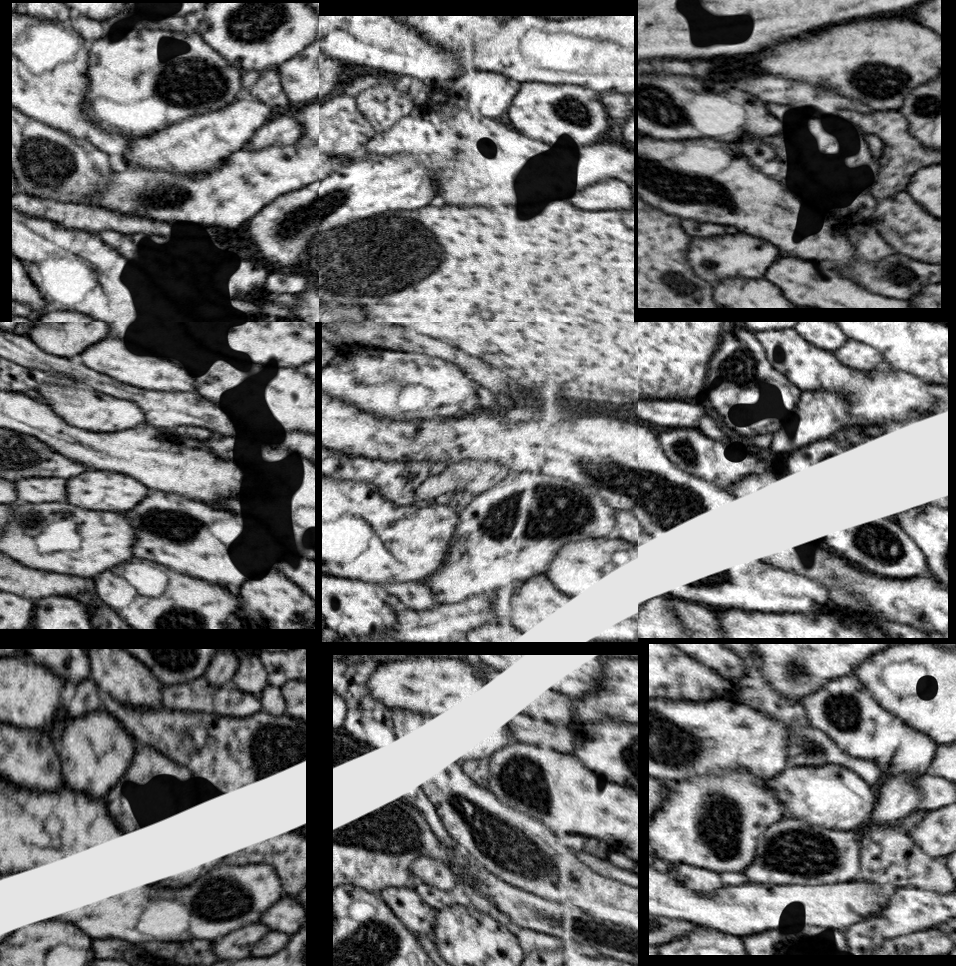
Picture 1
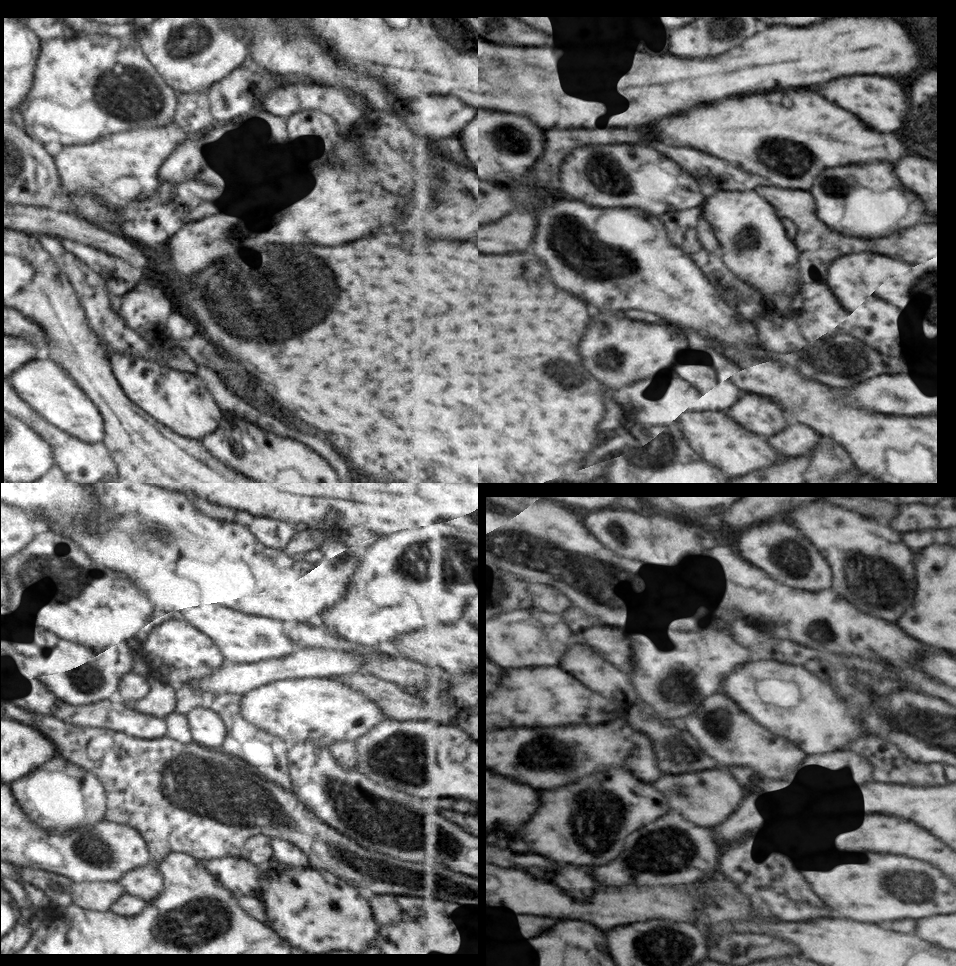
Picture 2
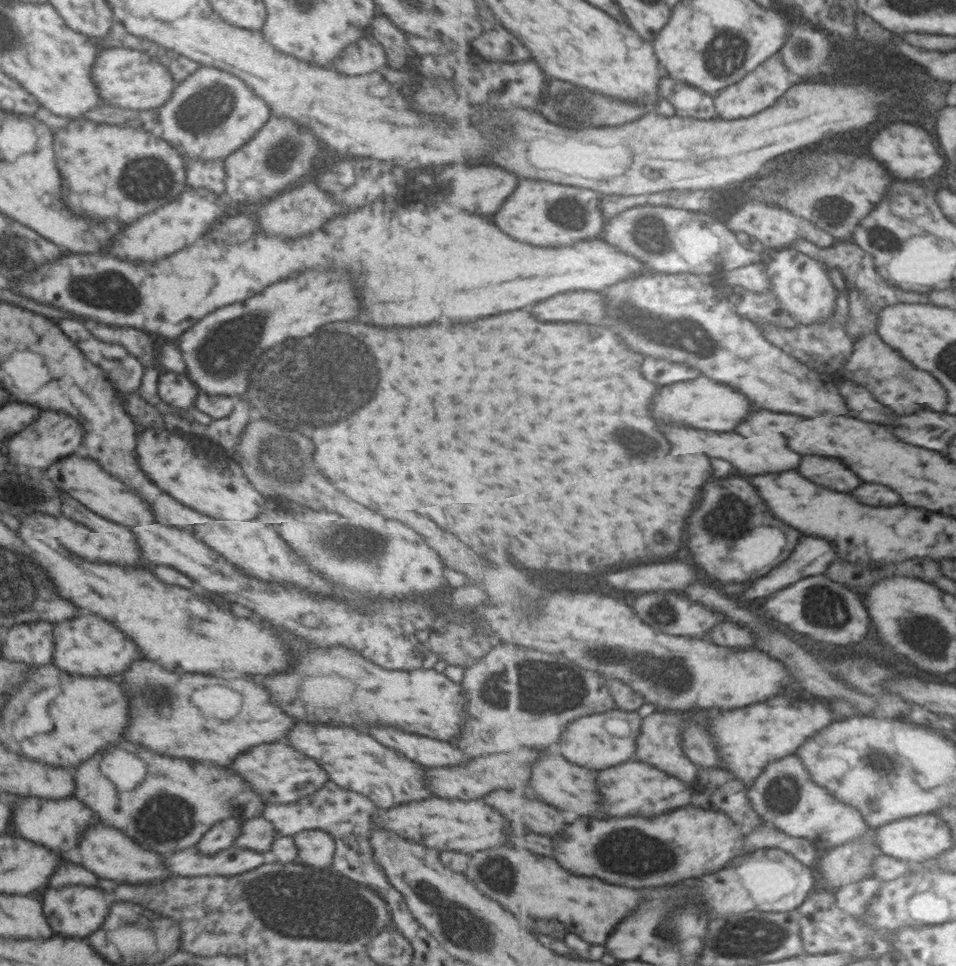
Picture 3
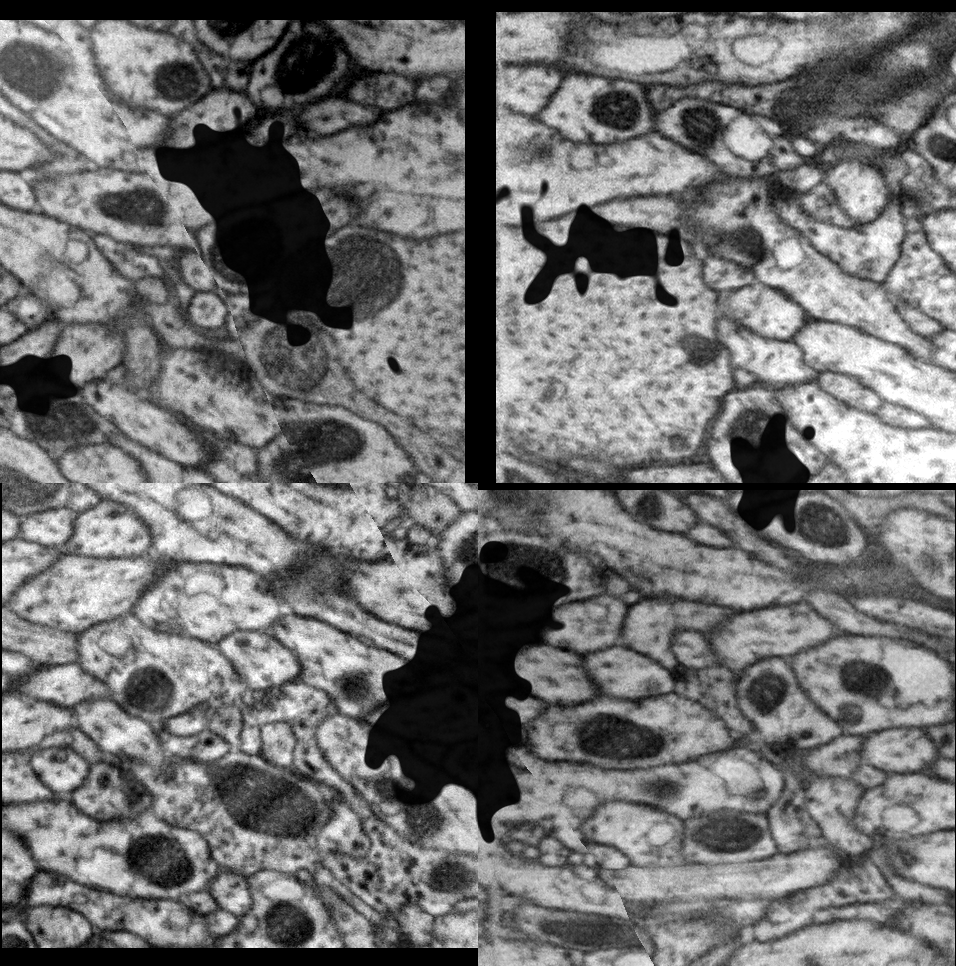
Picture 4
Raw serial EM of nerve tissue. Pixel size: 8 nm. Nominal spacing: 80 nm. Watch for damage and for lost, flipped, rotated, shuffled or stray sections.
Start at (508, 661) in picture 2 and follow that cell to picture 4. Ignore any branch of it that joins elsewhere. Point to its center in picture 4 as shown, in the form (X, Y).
(594, 626)

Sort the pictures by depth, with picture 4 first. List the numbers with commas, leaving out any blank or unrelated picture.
4, 3, 1, 2

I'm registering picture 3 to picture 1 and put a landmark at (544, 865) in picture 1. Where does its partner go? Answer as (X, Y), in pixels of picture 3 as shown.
(505, 950)

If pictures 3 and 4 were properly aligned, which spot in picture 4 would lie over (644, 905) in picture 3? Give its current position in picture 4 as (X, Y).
(616, 789)

